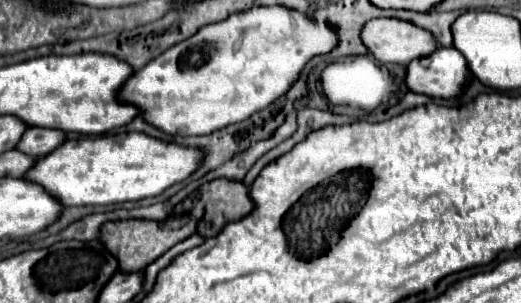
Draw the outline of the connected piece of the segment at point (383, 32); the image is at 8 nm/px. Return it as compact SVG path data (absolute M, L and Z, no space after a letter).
M398 18L370 20L362 30L362 40L382 64L410 64L410 60L430 56L438 48L432 32Z

